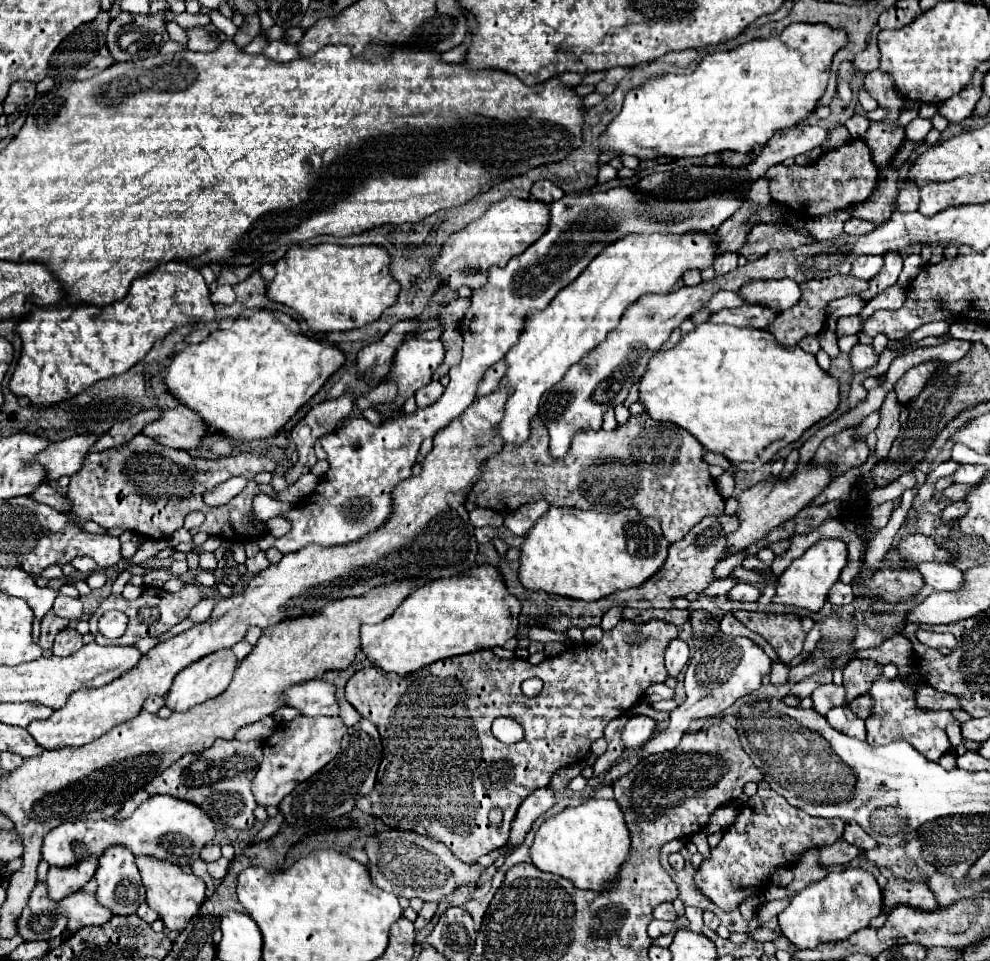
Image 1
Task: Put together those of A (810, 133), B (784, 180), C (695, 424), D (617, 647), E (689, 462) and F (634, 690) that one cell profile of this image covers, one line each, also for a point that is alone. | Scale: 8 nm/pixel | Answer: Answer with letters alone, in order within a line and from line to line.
A
B
C
D F
E

